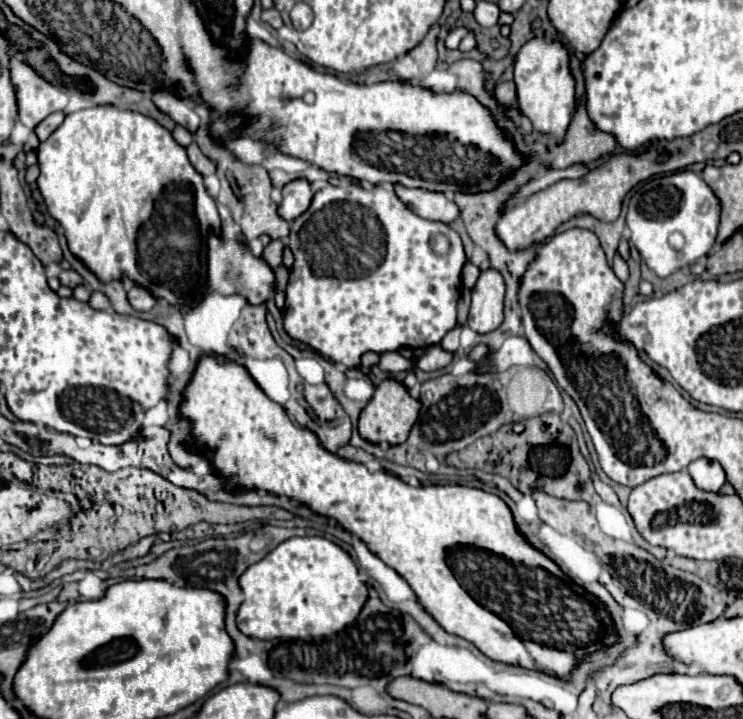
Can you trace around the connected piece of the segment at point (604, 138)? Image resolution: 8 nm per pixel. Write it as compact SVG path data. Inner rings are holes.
M581 102L579 110L573 114L565 142L559 148L555 148L553 168L559 168L559 162L577 162L577 164L593 162L603 154L613 152L615 146L617 142L613 136L597 130L591 124L591 120L587 118L585 106Z

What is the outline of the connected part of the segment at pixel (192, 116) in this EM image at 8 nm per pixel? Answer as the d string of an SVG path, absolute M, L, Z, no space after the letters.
M159 90L159 92L153 94L153 102L157 104L157 108L161 112L165 112L167 116L171 116L185 130L189 130L191 134L197 132L197 128L199 128L199 116L193 112L193 108L189 108L189 104L183 98L171 94L169 90Z

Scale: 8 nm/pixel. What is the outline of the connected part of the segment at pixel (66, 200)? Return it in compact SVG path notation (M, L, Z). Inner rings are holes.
M93 106L75 114L67 114L61 128L57 128L57 132L49 136L49 140L41 142L35 152L39 164L37 188L45 200L47 212L63 226L73 256L79 258L101 282L107 284L111 280L129 278L137 286L153 292L155 298L167 300L173 306L187 304L187 298L189 306L193 306L197 300L203 300L203 296L207 294L207 236L209 230L219 236L221 218L215 200L203 186L203 176L191 166L185 148L175 142L167 128L163 128L153 118L133 110L121 110L115 106ZM191 220L197 220L197 228L193 228L193 232L185 232L187 224L193 224Z

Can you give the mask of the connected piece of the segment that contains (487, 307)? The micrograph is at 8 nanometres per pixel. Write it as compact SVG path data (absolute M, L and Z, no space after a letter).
M493 268L481 272L479 280L471 290L471 308L467 326L479 334L487 334L499 328L503 322L503 296L505 296L503 276Z

